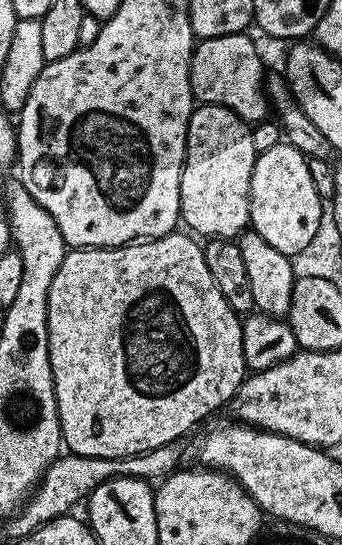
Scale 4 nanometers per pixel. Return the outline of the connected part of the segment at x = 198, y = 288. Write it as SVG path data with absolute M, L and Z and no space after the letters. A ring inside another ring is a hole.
M176 230L168 236L158 236L155 240L122 244L119 248L71 248L61 262L53 278L53 286L49 286L47 345L57 398L59 425L63 444L68 453L120 460L123 456L136 456L142 452L157 450L157 446L182 441L184 439L182 436L194 424L201 423L206 416L213 415L218 408L226 409L248 375L249 369L243 353L243 325L240 317L230 308L229 302L225 300L225 294L218 289L213 275L210 274L203 253L204 245L194 235L182 231Z

